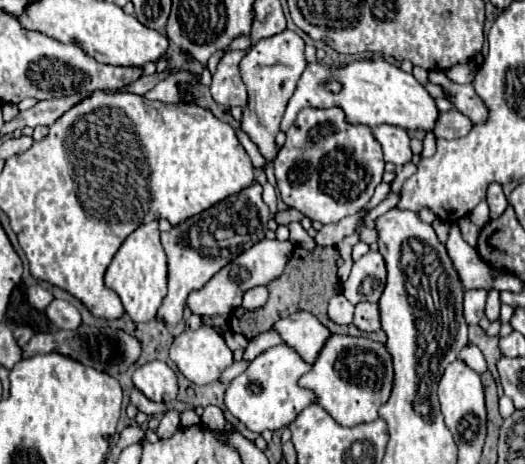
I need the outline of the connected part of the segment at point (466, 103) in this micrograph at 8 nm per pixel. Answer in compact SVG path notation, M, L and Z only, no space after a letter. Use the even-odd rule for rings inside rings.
M429 71L429 81L439 85L445 93L445 99L453 103L455 109L459 109L463 115L467 115L473 123L487 119L487 109L479 95L473 91L473 85L459 85L445 77L443 71Z

